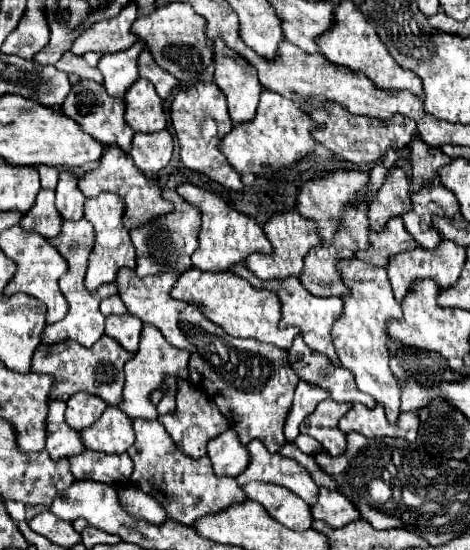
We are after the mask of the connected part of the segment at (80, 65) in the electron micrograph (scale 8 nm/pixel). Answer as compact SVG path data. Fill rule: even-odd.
M66 51L62 57L60 57L60 61L56 63L56 69L58 71L64 71L64 73L74 73L74 75L78 75L80 79L92 79L92 81L96 81L96 83L102 83L102 73L98 71L98 69L94 69L94 67L90 67L82 57L78 57L78 55L74 55L74 53L70 53L70 51Z

